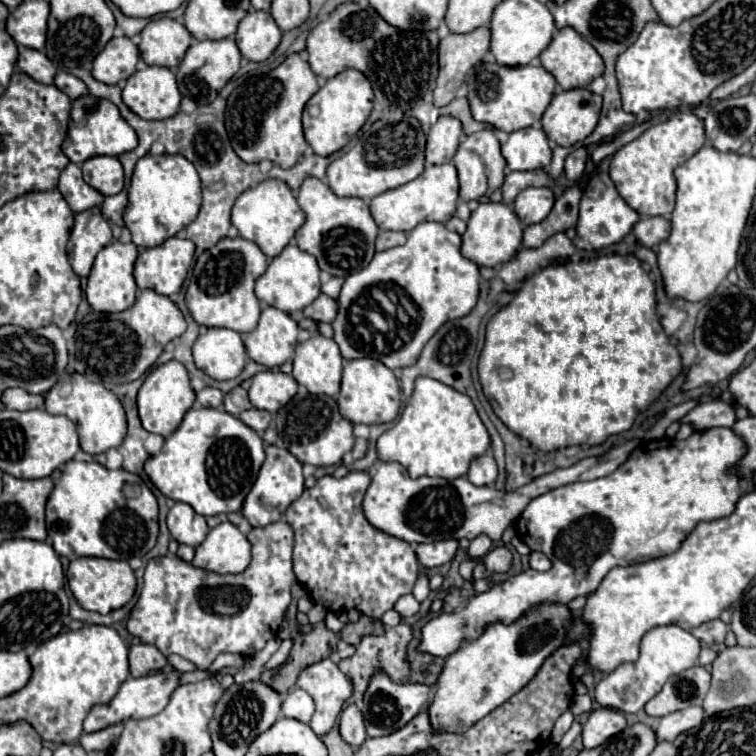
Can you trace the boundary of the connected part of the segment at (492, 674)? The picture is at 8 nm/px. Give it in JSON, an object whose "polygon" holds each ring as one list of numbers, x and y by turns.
{"polygon":[[542,605,532,609,528,615,518,619,512,625,504,623,492,623,476,641,466,641,462,647,452,653,436,681,434,697,428,705,428,717,434,731,448,731,448,733,466,733,478,719,494,711,496,707,504,705,512,695,516,695,540,669,544,659,562,645,564,637,570,635,574,639,588,639,586,625,578,619,576,625,570,623,570,609,566,605]]}

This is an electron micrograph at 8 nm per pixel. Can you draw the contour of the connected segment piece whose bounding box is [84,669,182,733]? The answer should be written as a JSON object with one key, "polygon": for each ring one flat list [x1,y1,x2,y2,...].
{"polygon":[[166,669,166,671,160,671,160,673,154,673,154,675,148,675,148,677,140,677,140,679,128,679,122,683,118,695,108,703,108,705,98,705,90,711,90,715,86,717,84,721,84,731,90,733,90,731,98,731,98,729,104,729,112,723,118,723,118,721,126,721,128,717,136,717,136,719,142,719,142,717,152,717,152,715,158,715,166,703,170,703,170,695,180,687,180,671,176,669]]}

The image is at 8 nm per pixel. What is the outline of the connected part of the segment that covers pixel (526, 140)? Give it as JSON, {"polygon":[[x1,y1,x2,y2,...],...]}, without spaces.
{"polygon":[[526,127,510,133,510,139,502,145,502,155,510,171,544,169,552,159,548,137,544,135,542,129,534,129,534,127]]}

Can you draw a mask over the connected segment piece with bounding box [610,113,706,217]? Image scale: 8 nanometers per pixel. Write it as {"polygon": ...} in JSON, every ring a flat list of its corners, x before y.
{"polygon":[[680,113,666,123,652,125,638,139,624,145,610,161,610,179,618,187,618,193,638,215,668,215,674,209,676,179,674,169,690,159,706,143,704,123,692,113]]}

